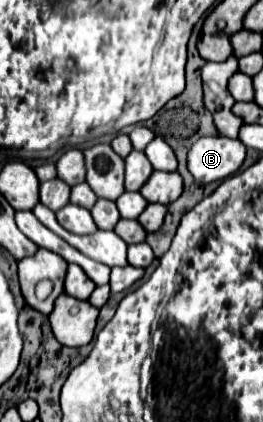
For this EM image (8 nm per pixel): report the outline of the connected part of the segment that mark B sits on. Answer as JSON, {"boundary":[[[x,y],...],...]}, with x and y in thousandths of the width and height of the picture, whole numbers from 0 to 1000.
{"boundary":[[[856,322],[757,327],[719,365],[711,398],[749,431],[825,431],[909,403],[932,379],[932,346]]]}

